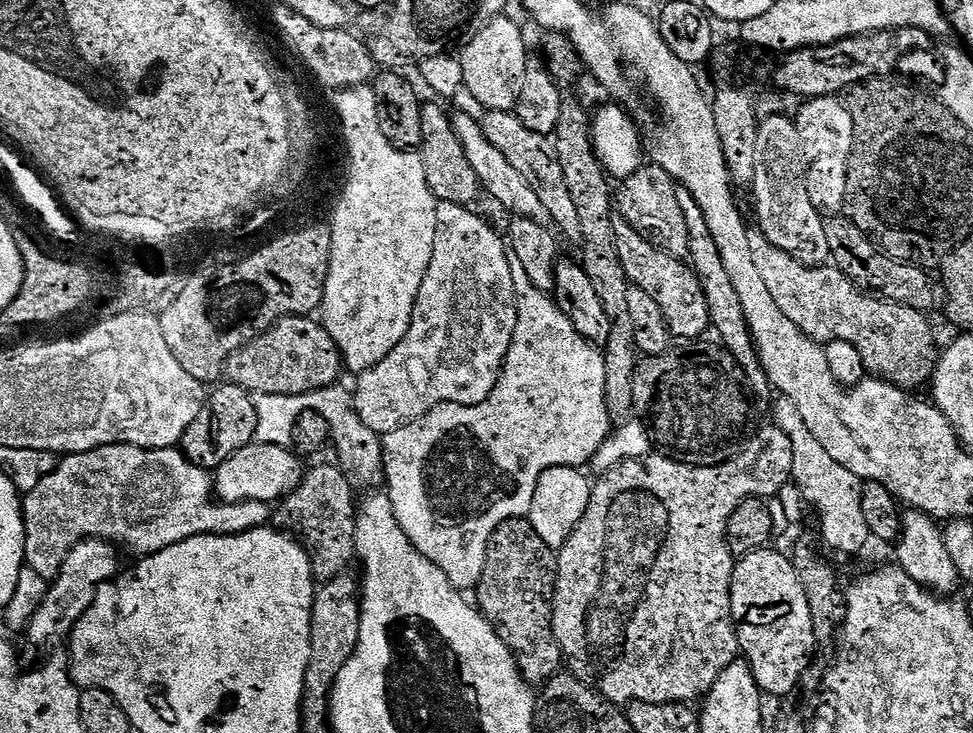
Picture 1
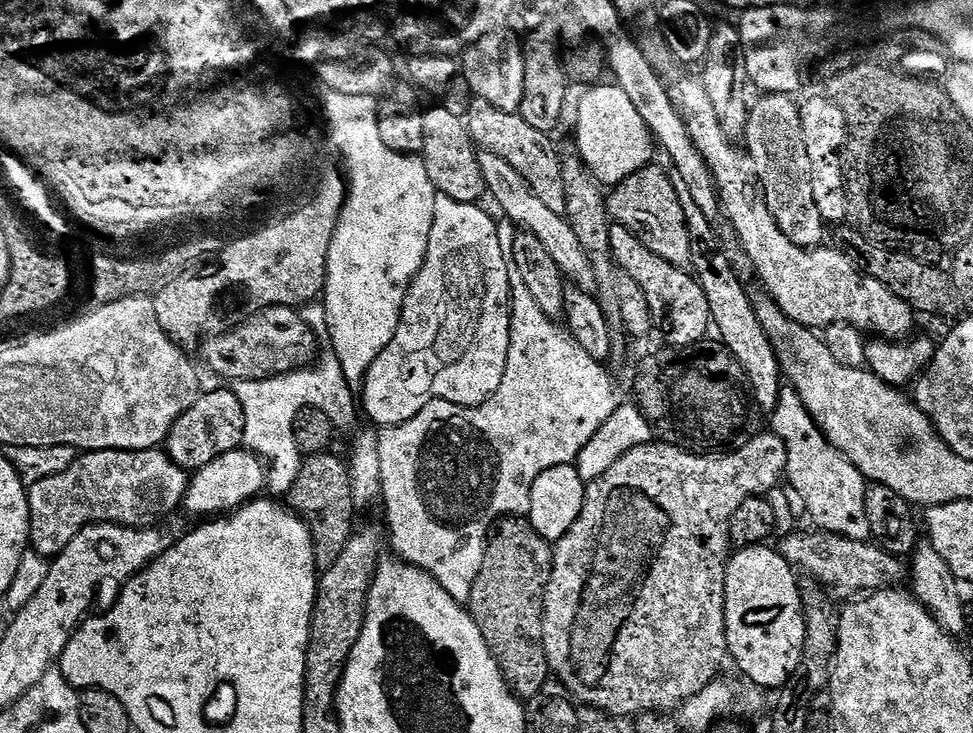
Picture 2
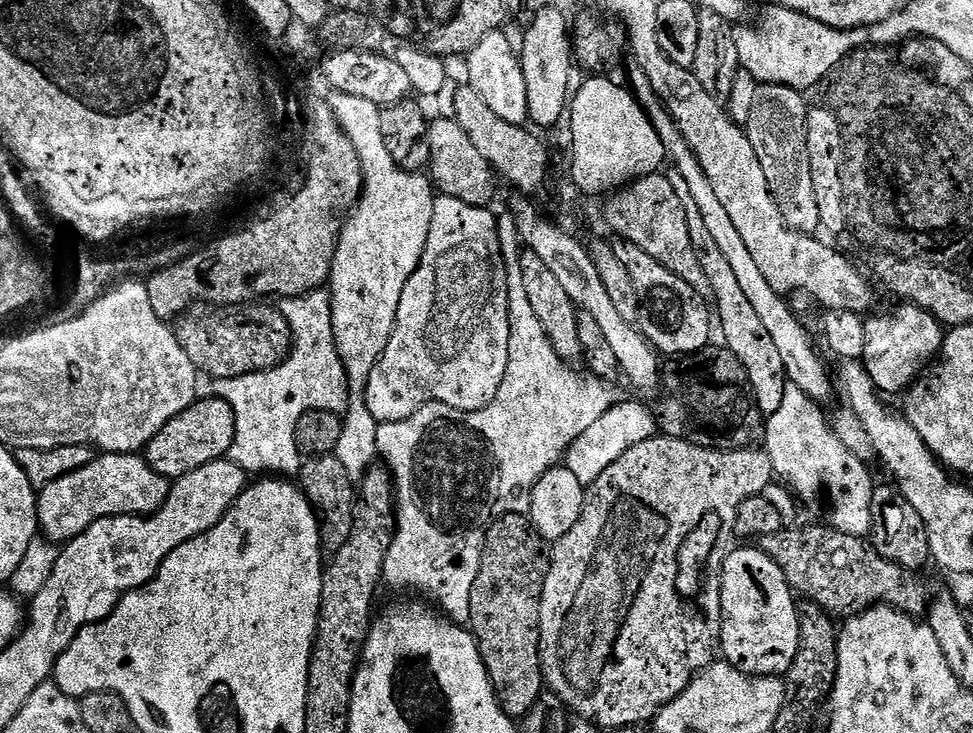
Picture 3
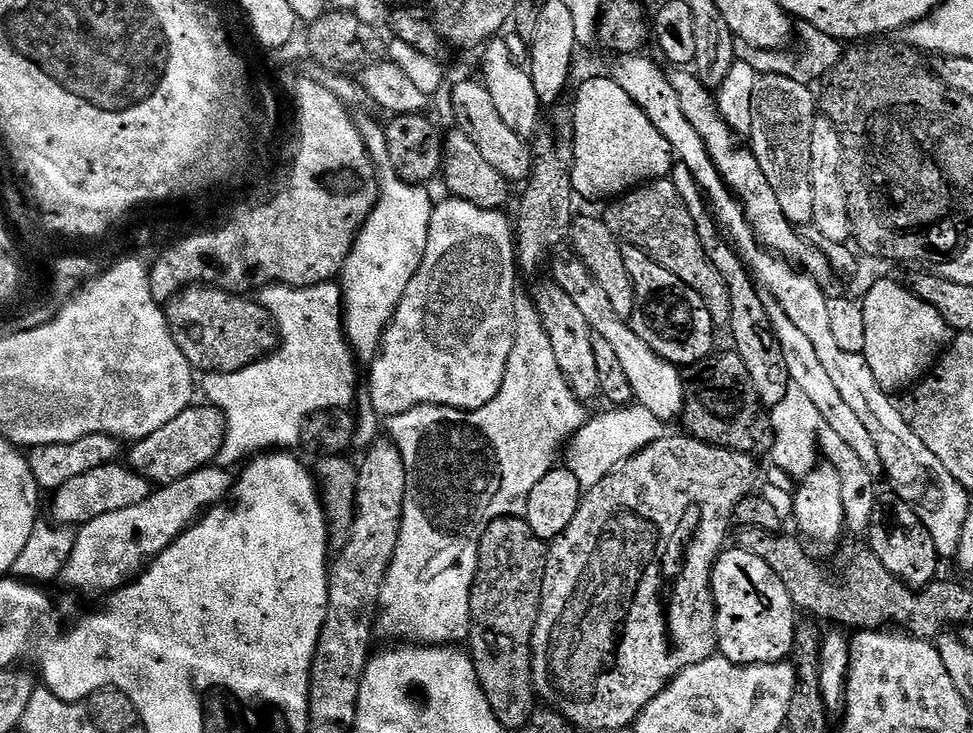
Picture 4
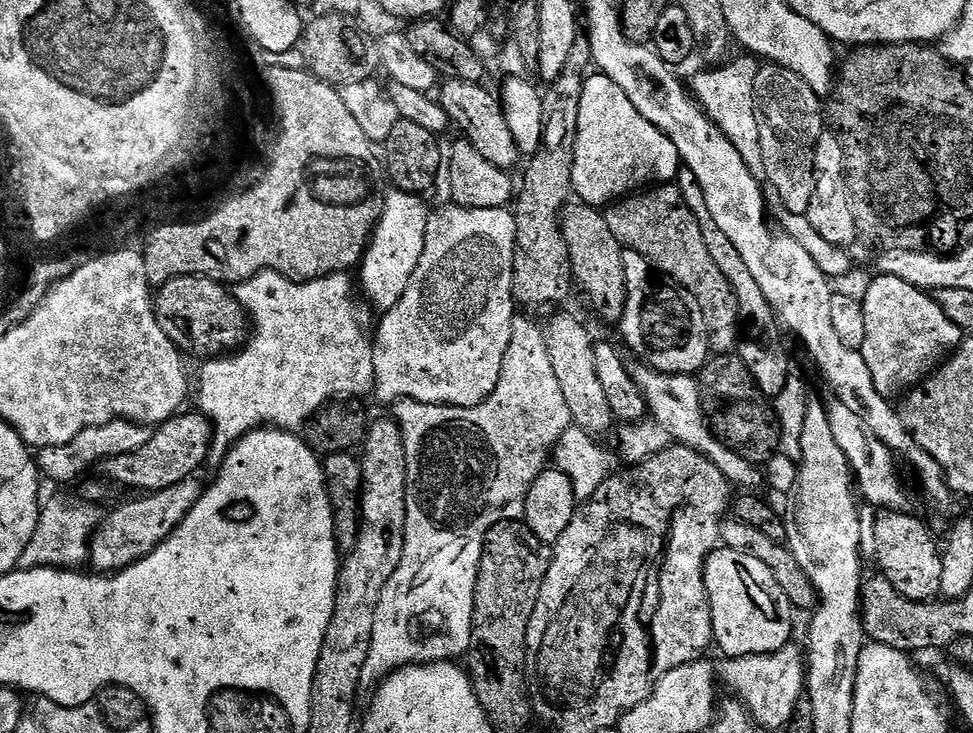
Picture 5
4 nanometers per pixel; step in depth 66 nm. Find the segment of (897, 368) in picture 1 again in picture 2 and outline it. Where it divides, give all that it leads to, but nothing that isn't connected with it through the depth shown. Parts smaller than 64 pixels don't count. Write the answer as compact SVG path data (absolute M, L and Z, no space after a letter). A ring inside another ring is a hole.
M676 76L673 80L670 80L668 84L668 93L670 98L674 102L674 106L680 112L680 117L686 122L688 129L690 130L690 138L694 142L694 146L698 146L698 150L702 154L702 158L706 163L708 163L708 168L712 172L712 181L716 184L716 191L720 193L720 210L721 213L732 223L732 228L736 231L736 236L740 239L739 247L743 250L744 253L748 256L748 262L751 268L751 271L754 273L757 272L760 275L760 280L762 283L768 287L767 295L771 299L776 301L778 307L781 311L784 312L784 315L788 317L789 320L795 322L795 324L800 324L804 328L810 328L813 330L823 330L829 328L832 324L849 324L858 329L859 332L865 334L871 334L873 332L873 337L886 340L886 341L903 341L905 338L911 337L913 335L912 323L915 320L918 320L917 313L912 311L912 308L907 304L902 298L898 298L898 294L894 294L885 284L878 282L872 276L865 276L855 264L852 264L844 254L842 254L834 246L828 246L828 248L823 248L823 246L817 246L814 248L803 248L798 246L794 242L790 242L790 238L786 238L786 234L782 234L782 230L778 230L778 224L774 222L772 217L772 211L766 206L764 201L764 194L760 190L760 181L756 178L756 167L752 161L752 157L748 155L747 151L743 147L735 148L733 141L726 134L726 130L722 130L722 122L718 122L718 114L714 114L714 106L710 103L710 94L706 94L704 89L703 79L697 78L696 80L692 76Z

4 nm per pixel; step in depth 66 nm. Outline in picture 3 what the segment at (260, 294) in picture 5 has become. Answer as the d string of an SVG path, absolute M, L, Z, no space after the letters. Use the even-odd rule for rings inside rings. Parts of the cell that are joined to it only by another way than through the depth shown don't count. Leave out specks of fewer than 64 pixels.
M327 291L307 292L304 296L290 296L279 301L281 314L292 327L292 353L276 368L269 372L255 372L229 380L217 380L215 395L225 400L234 410L236 437L232 443L230 458L252 474L255 468L268 468L284 460L284 404L304 404L305 409L321 408L327 412L348 411L348 379L338 346L334 342L332 325L332 297Z

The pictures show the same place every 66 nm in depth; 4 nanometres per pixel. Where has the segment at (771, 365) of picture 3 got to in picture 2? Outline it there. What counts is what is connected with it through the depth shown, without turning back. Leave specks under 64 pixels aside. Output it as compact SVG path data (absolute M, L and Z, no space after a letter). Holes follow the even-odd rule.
M724 300L718 304L718 315L715 317L714 324L717 329L720 327L721 334L725 336L723 339L727 341L727 348L732 351L734 358L738 358L746 374L755 407L759 411L761 408L765 414L775 412L782 387L782 365L776 346L771 340L762 338L762 329L753 309L749 305L747 308L740 300Z

